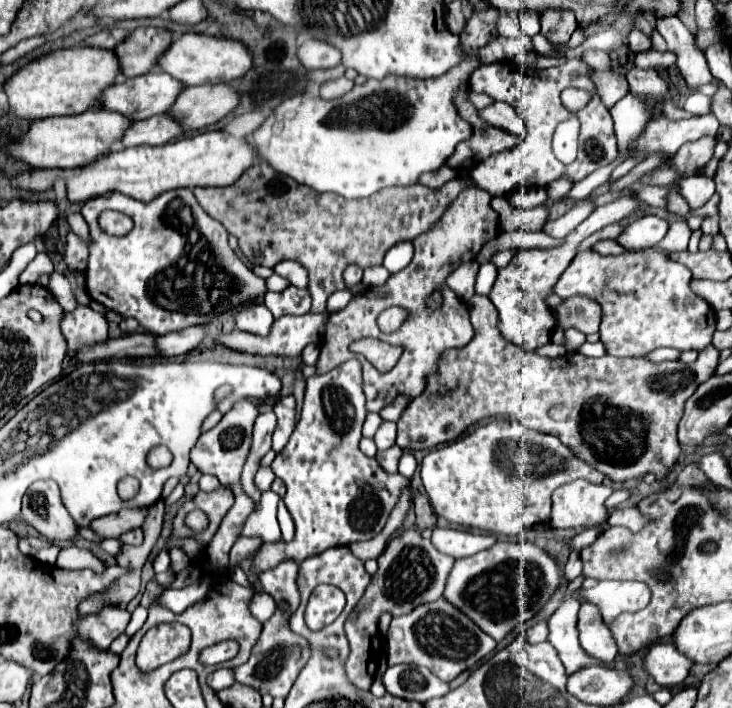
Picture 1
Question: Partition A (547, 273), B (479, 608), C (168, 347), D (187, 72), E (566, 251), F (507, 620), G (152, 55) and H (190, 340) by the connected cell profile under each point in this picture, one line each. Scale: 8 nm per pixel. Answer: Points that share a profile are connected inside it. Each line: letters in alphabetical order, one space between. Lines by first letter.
A E
B F
C H
D
G

